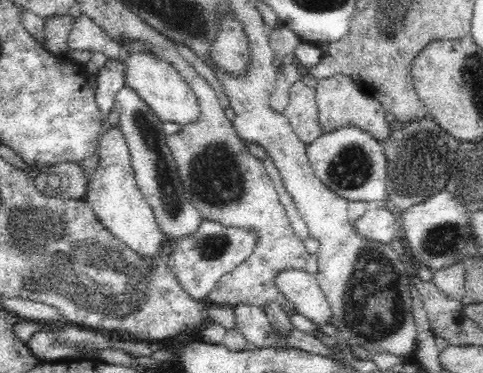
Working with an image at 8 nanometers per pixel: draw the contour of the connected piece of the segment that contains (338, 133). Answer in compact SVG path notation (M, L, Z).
M357 126L339 128L335 132L319 136L311 144L307 144L307 156L317 180L349 202L379 202L389 194L387 158L383 152L383 144Z

